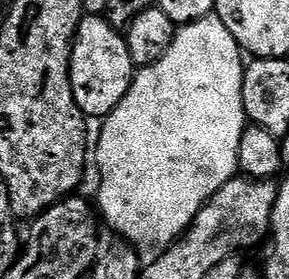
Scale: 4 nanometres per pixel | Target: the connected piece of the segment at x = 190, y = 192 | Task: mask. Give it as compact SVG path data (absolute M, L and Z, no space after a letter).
M209 16L179 27L174 44L170 44L170 52L166 52L162 60L143 67L133 77L132 86L118 108L103 119L100 139L94 142L94 162L100 165L98 210L104 215L111 212L115 202L120 206L127 202L132 205L128 218L136 223L127 241L139 248L141 263L158 260L165 248L173 245L192 225L200 209L227 182L237 177L240 168L238 148L246 125L242 104L245 65L240 46L220 18Z

